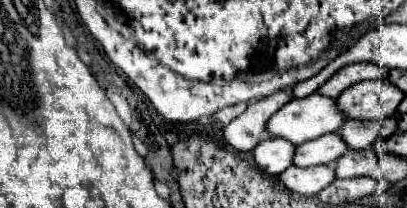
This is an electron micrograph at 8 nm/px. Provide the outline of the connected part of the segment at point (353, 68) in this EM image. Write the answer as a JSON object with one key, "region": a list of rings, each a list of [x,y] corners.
{"region":[[[354,63],[354,65],[346,65],[330,81],[326,81],[318,89],[318,93],[336,99],[344,89],[352,87],[354,83],[360,83],[360,81],[366,81],[366,79],[386,79],[388,73],[390,73],[388,69],[378,67],[376,63]]]}

